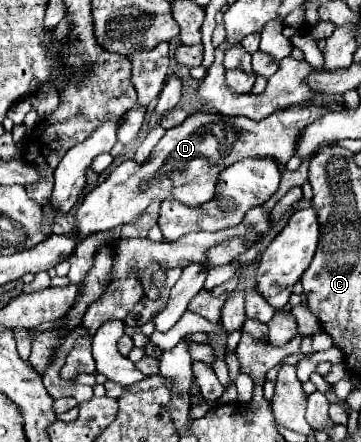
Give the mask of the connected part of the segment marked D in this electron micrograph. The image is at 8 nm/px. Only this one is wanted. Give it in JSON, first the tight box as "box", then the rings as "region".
{"box":[75,101,345,237],"region":[[[333,101],[329,105],[295,105],[291,109],[271,113],[271,117],[265,117],[263,121],[193,113],[189,115],[191,119],[185,119],[179,127],[167,129],[165,137],[153,149],[149,161],[141,165],[135,161],[125,161],[101,185],[97,185],[79,205],[75,227],[81,237],[87,237],[91,233],[109,231],[135,221],[151,201],[163,201],[163,177],[171,181],[171,197],[189,207],[199,207],[213,199],[219,173],[239,159],[275,157],[281,165],[285,165],[295,155],[299,133],[319,115],[327,113],[327,109],[345,109],[345,103]]]}

